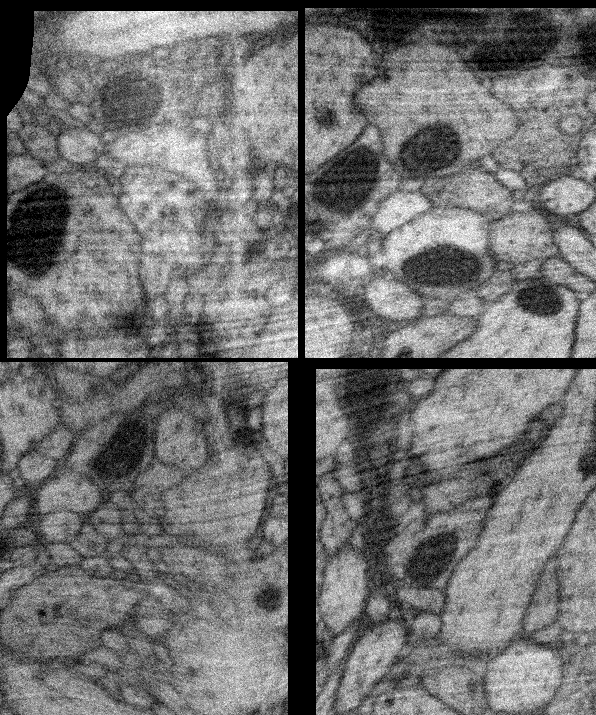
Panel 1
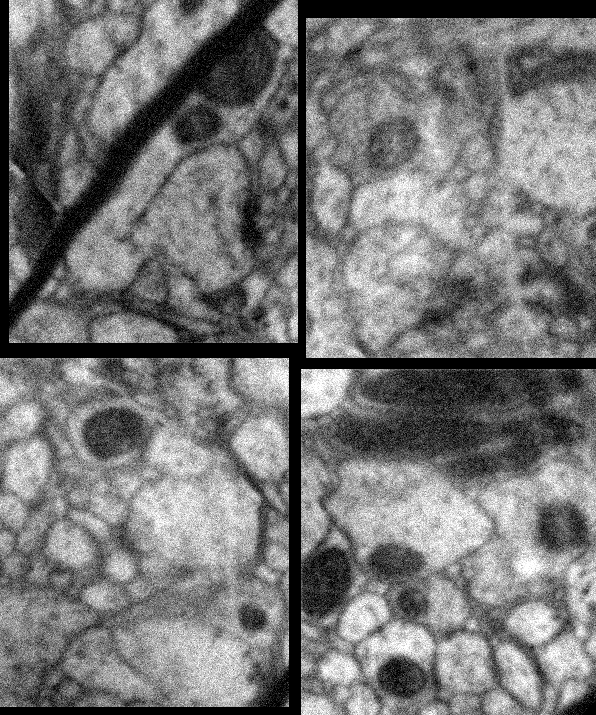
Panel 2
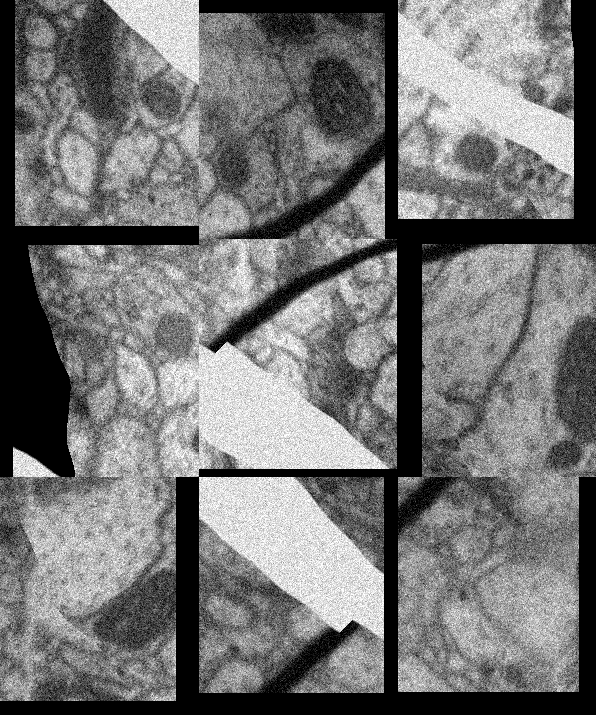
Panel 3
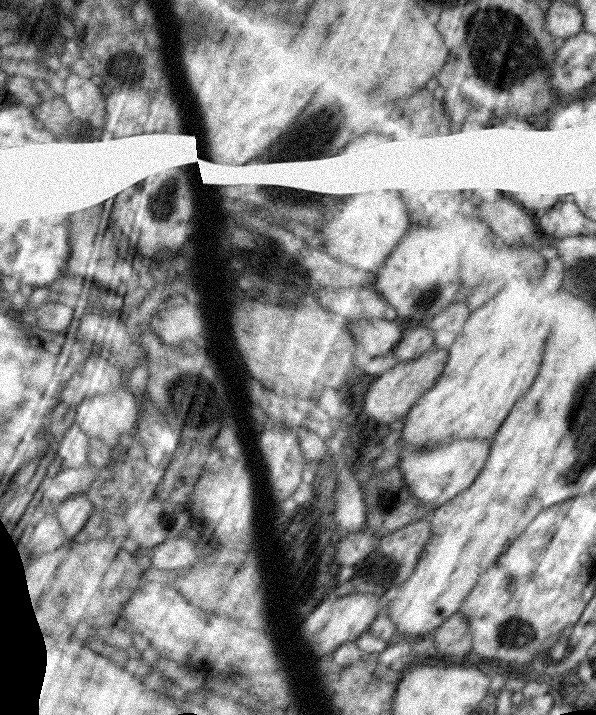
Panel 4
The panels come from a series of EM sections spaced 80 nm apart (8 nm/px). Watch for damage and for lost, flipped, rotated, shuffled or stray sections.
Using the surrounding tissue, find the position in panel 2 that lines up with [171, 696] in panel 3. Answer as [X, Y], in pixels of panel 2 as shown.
[346, 660]

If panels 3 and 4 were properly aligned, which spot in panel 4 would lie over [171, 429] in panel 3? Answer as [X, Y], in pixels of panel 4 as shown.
[130, 195]

